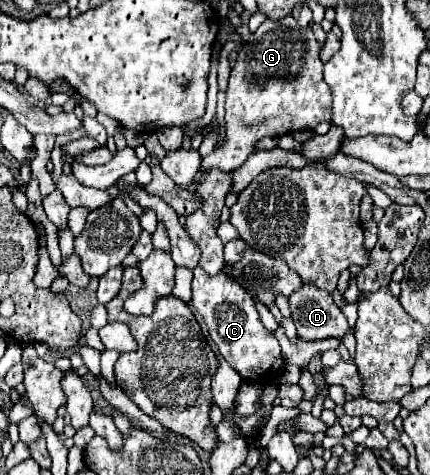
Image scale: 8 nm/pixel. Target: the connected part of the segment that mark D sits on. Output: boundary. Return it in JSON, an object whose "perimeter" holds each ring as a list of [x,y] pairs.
{"perimeter":[[[304,283],[300,289],[296,289],[288,297],[288,305],[300,339],[342,339],[348,331],[346,317],[340,313],[332,295],[314,287],[312,283]]]}

